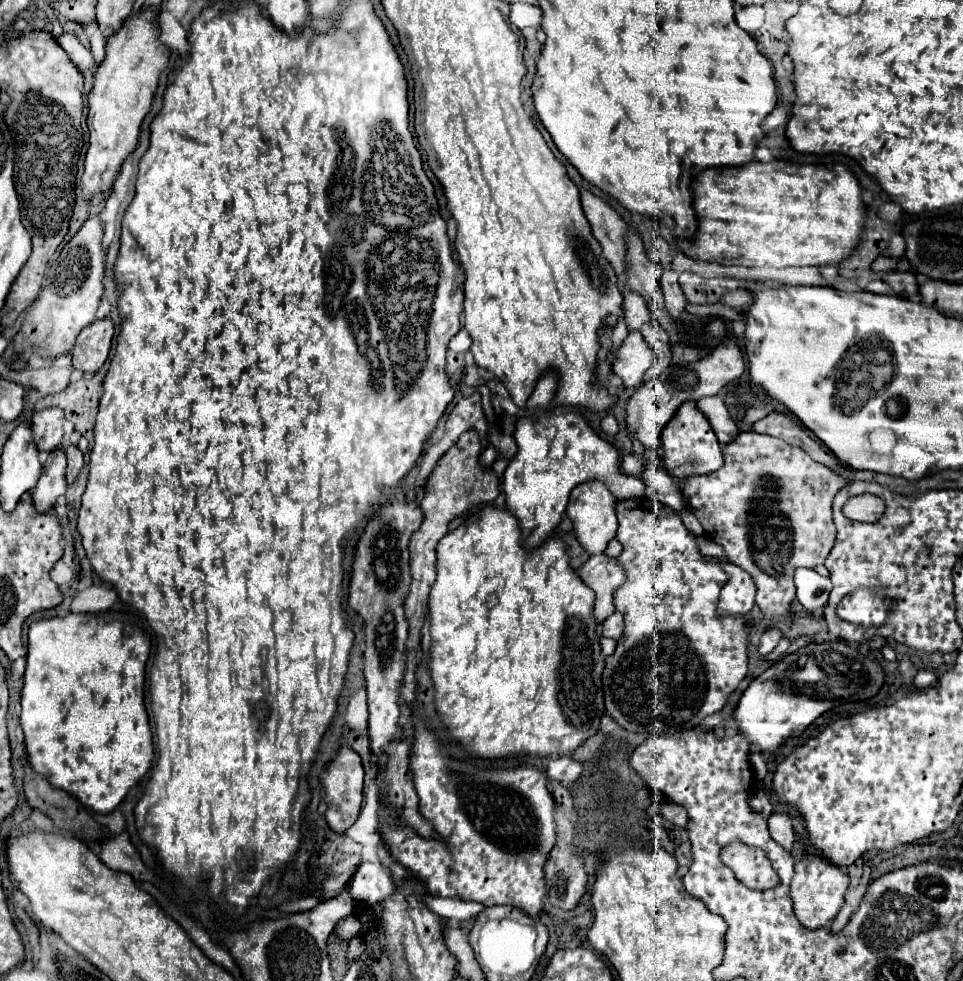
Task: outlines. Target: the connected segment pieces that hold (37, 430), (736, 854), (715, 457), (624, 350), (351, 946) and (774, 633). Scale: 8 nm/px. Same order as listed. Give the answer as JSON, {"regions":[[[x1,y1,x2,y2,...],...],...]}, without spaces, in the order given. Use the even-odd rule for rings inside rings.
{"regions":[[[46,408,34,412,32,416,32,434,40,452,52,452,62,444,62,426,64,412,60,408]],[[728,844,722,852,722,860,748,888,765,890,779,884,779,877,775,875,771,861,760,848]],[[684,402,662,432,662,464,676,480,694,474,710,474,722,466,722,450,716,434,694,402]],[[630,332,616,352,612,370,622,378,626,388,636,388,642,384,642,378,654,364,654,358,656,354,648,346,644,336,640,332]],[[361,936,352,938,348,943,347,959,354,961,358,959,366,950,365,942]],[[770,628,770,630,766,630,764,634,762,634,762,638,760,638,760,646,758,646,758,650,760,650,760,654,770,654,774,648,776,648,776,644,780,642,780,638,782,638,782,632,778,630,778,628]]]}

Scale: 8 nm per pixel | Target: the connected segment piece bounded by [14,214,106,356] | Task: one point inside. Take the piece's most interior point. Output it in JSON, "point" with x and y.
{"point":[69,301]}

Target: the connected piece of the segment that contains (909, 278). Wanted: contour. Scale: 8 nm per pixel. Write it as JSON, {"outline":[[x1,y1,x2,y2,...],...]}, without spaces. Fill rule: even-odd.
{"outline":[[908,270,908,272,890,272,884,278,890,284,890,288,894,290,894,294,904,296,904,298,918,296,918,282,914,280,916,274,912,270]]}

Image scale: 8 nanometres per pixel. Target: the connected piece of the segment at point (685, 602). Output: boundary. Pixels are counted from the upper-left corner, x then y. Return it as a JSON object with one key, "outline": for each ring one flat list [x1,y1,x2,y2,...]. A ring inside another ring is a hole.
{"outline":[[644,496,640,500,624,500,616,504,616,516,618,516,618,542,622,544,622,552,620,552,620,564,624,566,628,580,614,592,614,606,618,612,624,614,624,636,618,640,616,652,612,656,606,658,606,668,604,668,604,676,602,676,602,688,604,688,604,702,606,702,606,712,628,732,640,732,640,734,662,734,662,732,680,732,686,728,696,726,702,718,722,710,722,706,726,704,728,696,738,688,740,680,746,676,748,670,748,656,746,656,746,648,748,648,748,636,746,636,746,622,748,616,718,616,716,614,716,604,718,604,718,594,722,584,726,582,726,574,716,566,716,564,706,564,696,542,694,536,684,528,680,516,668,508,662,506,656,498,652,496]]}

